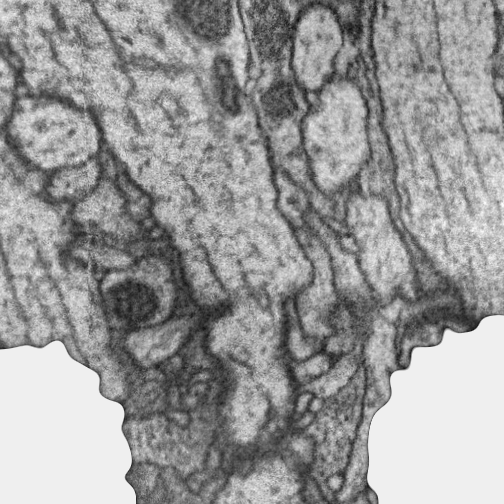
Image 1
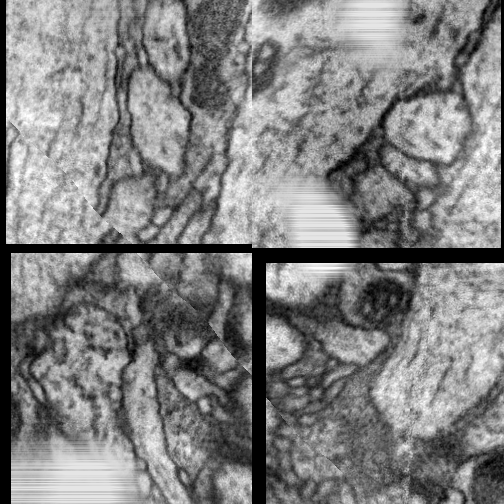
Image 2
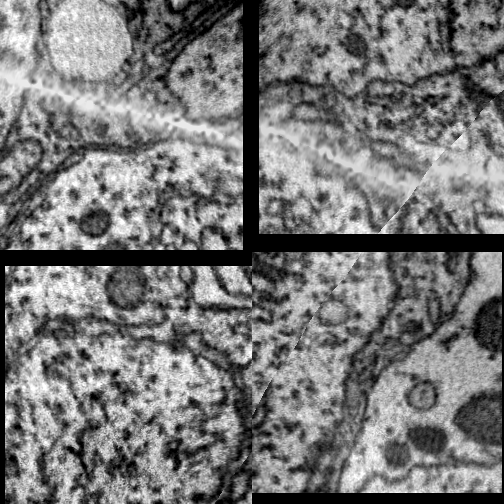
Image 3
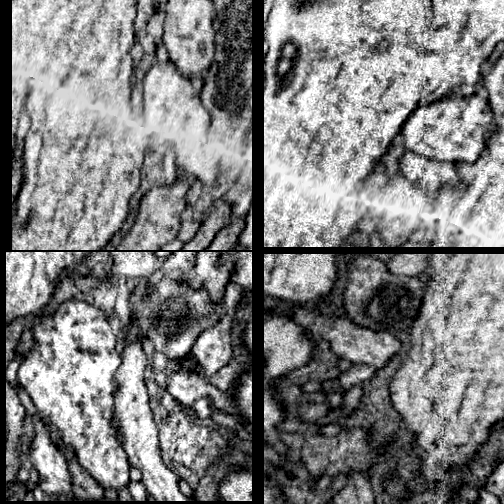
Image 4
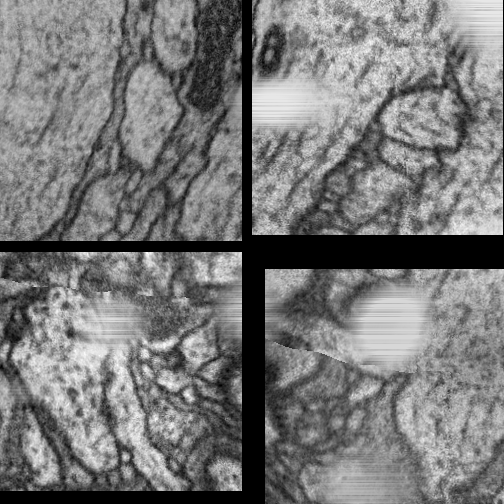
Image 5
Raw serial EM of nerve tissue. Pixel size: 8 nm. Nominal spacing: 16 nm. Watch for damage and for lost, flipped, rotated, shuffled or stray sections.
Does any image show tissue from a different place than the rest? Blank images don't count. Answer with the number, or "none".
3

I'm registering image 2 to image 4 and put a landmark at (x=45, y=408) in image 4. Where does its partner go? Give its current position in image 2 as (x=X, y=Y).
(x=58, y=400)

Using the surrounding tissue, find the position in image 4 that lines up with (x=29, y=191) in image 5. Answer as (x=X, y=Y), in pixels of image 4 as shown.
(x=83, y=198)

